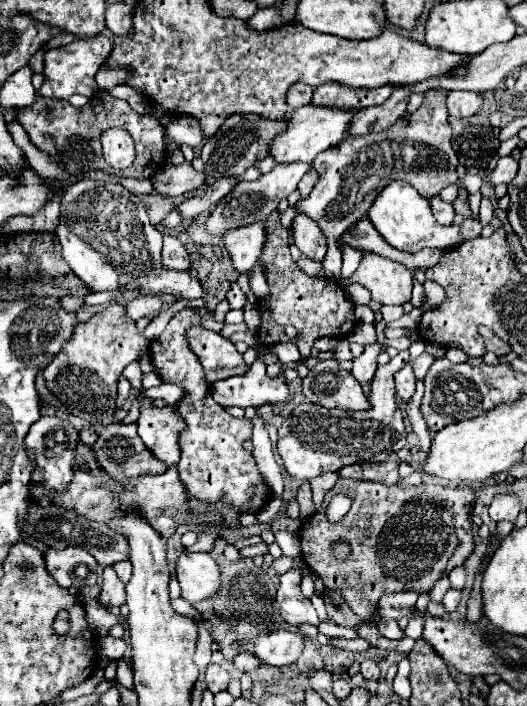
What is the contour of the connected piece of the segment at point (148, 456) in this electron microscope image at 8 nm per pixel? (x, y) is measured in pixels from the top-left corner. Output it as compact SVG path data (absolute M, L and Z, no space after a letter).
M112 423L104 427L96 427L98 431L98 441L92 445L94 455L100 463L100 467L114 479L128 479L128 477L140 477L140 475L158 475L168 469L164 461L156 459L150 449L142 443L142 439L136 433L136 423L122 425L122 423Z

